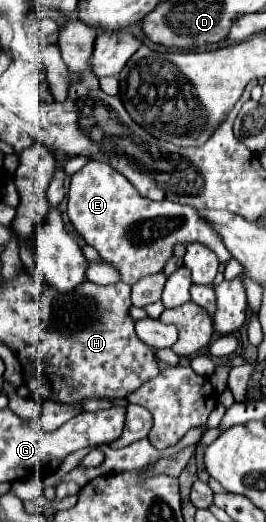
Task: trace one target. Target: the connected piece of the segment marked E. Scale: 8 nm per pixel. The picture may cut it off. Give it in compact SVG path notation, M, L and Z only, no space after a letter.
M90 161L72 175L68 189L68 217L84 241L92 245L106 263L120 269L122 281L128 285L138 283L142 277L162 273L178 243L202 243L212 249L222 263L232 257L220 235L208 227L208 219L200 219L200 213L194 207L170 203L168 199L144 199L124 175L104 161Z

